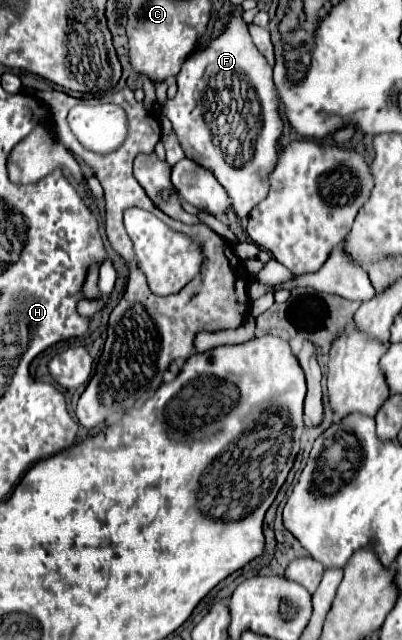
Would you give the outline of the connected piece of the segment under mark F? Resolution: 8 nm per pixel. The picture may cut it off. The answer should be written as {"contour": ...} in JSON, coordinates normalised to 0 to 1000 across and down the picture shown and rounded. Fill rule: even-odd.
{"contour":[[[582,27],[555,52],[512,77],[488,80],[468,89],[443,114],[443,145],[433,155],[413,155],[398,177],[428,189],[433,208],[463,245],[522,264],[542,286],[562,295],[592,342],[617,339],[647,311],[667,305],[667,273],[687,261],[687,220],[701,208],[701,183],[692,180],[692,145],[677,130],[677,105],[662,98],[652,83],[632,73],[617,42],[602,27]]]}

